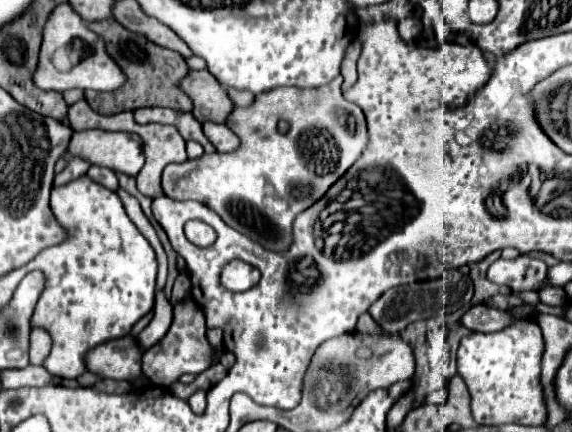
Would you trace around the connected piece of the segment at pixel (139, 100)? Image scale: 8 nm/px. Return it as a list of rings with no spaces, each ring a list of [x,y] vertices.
[[[113,17],[97,21],[97,23],[89,23],[89,29],[105,37],[109,55],[121,65],[121,69],[125,69],[125,75],[129,77],[129,83],[113,93],[85,91],[85,99],[93,107],[93,111],[101,115],[115,115],[121,111],[135,111],[139,107],[153,107],[153,105],[181,109],[181,111],[193,109],[193,101],[181,89],[181,79],[189,75],[189,67],[177,51],[155,45],[141,33],[131,33],[121,23],[117,23]]]

